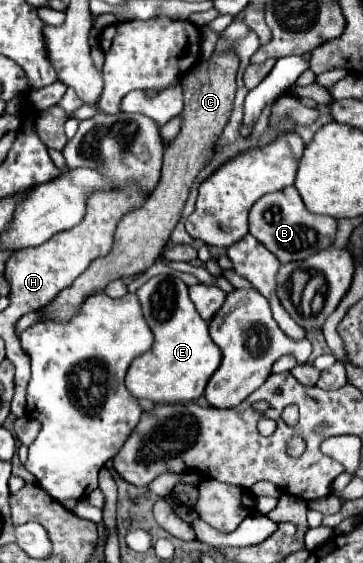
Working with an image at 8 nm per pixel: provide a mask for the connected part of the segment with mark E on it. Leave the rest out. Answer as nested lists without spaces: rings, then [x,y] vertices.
[[[152,276],[136,290],[142,302],[144,318],[154,332],[154,346],[138,356],[126,374],[126,390],[136,400],[152,400],[154,404],[190,402],[204,394],[210,376],[218,370],[222,350],[208,334],[208,322],[198,316],[196,306],[188,296],[188,286],[176,276]]]

